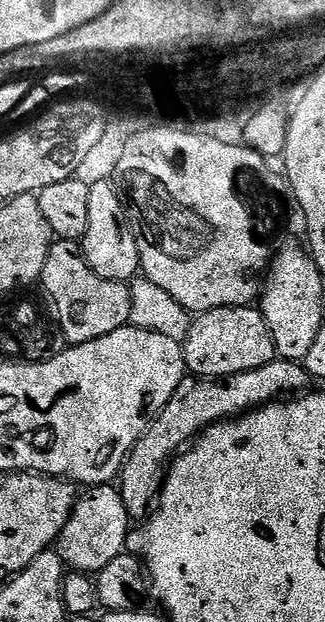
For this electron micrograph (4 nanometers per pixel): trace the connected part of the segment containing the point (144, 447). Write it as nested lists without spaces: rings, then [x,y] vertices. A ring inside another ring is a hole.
[[[276,358],[257,370],[249,370],[236,376],[200,378],[184,375],[171,401],[148,423],[143,429],[143,435],[131,447],[131,453],[117,477],[128,512],[135,518],[148,515],[147,499],[151,495],[152,499],[157,490],[162,489],[169,461],[180,450],[186,449],[208,426],[241,416],[280,398],[302,393],[306,384],[309,384],[309,377],[302,363],[282,358]]]

